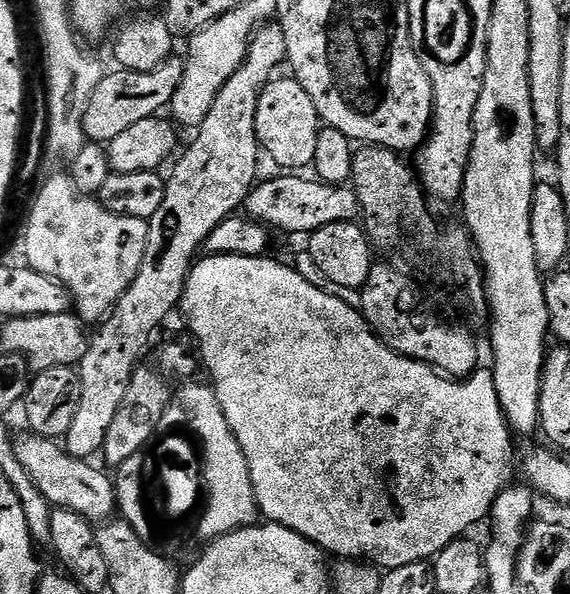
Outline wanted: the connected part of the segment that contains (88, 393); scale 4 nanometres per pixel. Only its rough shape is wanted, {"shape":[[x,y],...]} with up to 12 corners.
{"shape":[[260,25],[166,178],[137,279],[90,334],[65,438],[91,459],[209,235],[246,202],[261,91]]}

